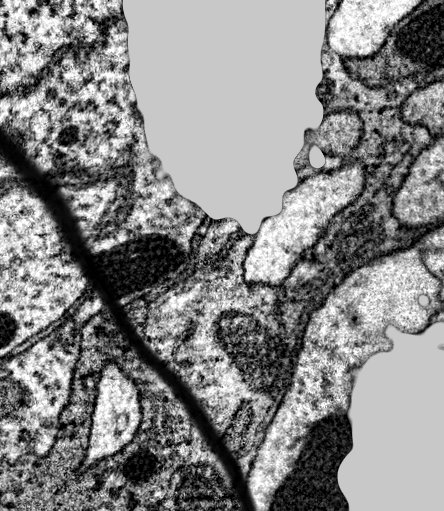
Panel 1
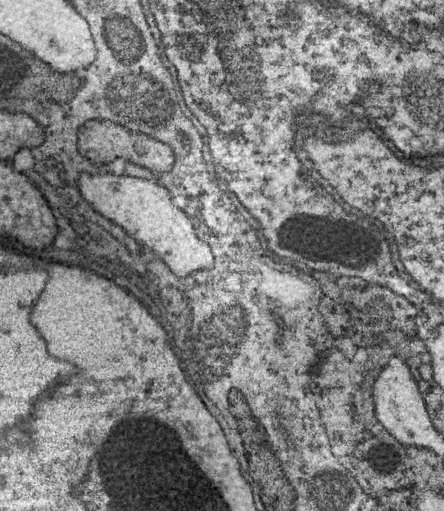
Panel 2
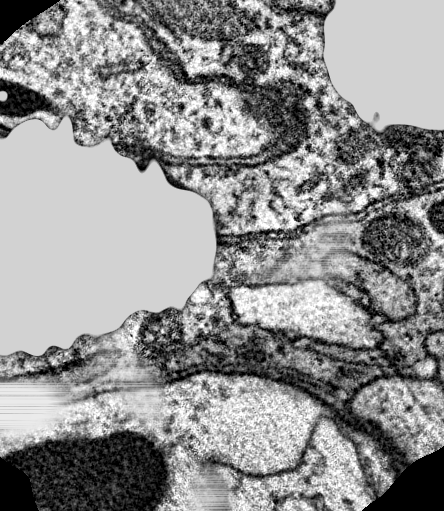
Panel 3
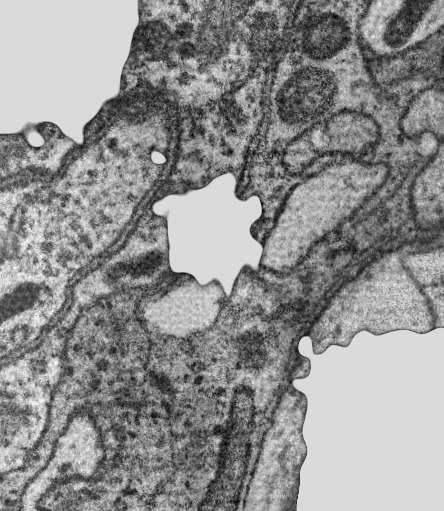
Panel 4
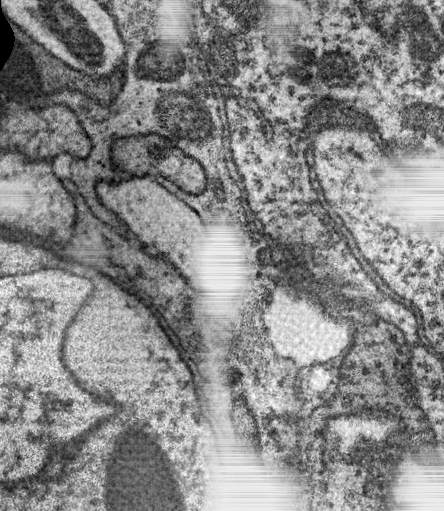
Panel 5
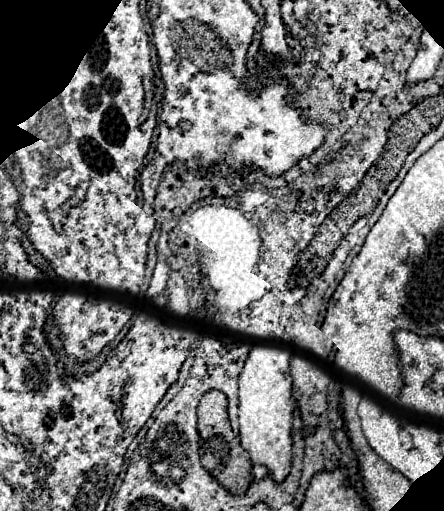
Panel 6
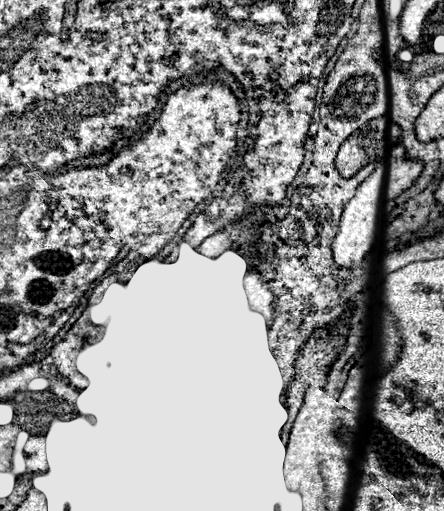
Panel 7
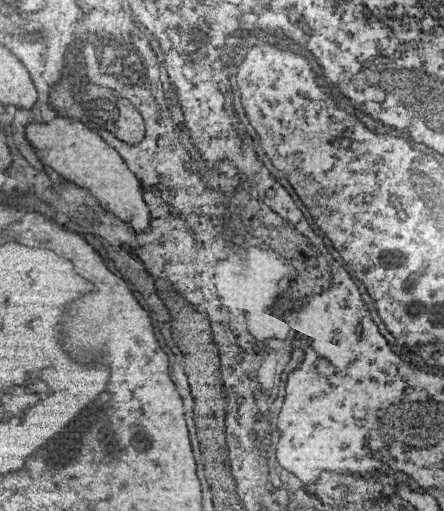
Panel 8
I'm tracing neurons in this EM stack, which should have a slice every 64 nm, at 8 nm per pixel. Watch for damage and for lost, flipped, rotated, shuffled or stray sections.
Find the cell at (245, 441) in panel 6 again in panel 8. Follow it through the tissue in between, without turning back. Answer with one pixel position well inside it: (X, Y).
(81, 156)

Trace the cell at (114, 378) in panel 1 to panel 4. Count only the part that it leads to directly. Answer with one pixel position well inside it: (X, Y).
(77, 454)

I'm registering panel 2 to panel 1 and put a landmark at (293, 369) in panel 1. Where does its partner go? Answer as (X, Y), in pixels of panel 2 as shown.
(181, 370)

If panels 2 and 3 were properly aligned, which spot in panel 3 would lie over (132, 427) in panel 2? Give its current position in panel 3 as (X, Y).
(148, 462)

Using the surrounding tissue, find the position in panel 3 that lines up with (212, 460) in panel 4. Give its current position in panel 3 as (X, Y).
(47, 364)

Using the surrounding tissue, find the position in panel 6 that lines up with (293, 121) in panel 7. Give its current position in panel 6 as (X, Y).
(141, 394)

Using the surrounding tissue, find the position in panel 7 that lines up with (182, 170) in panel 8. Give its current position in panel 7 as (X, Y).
(303, 197)

